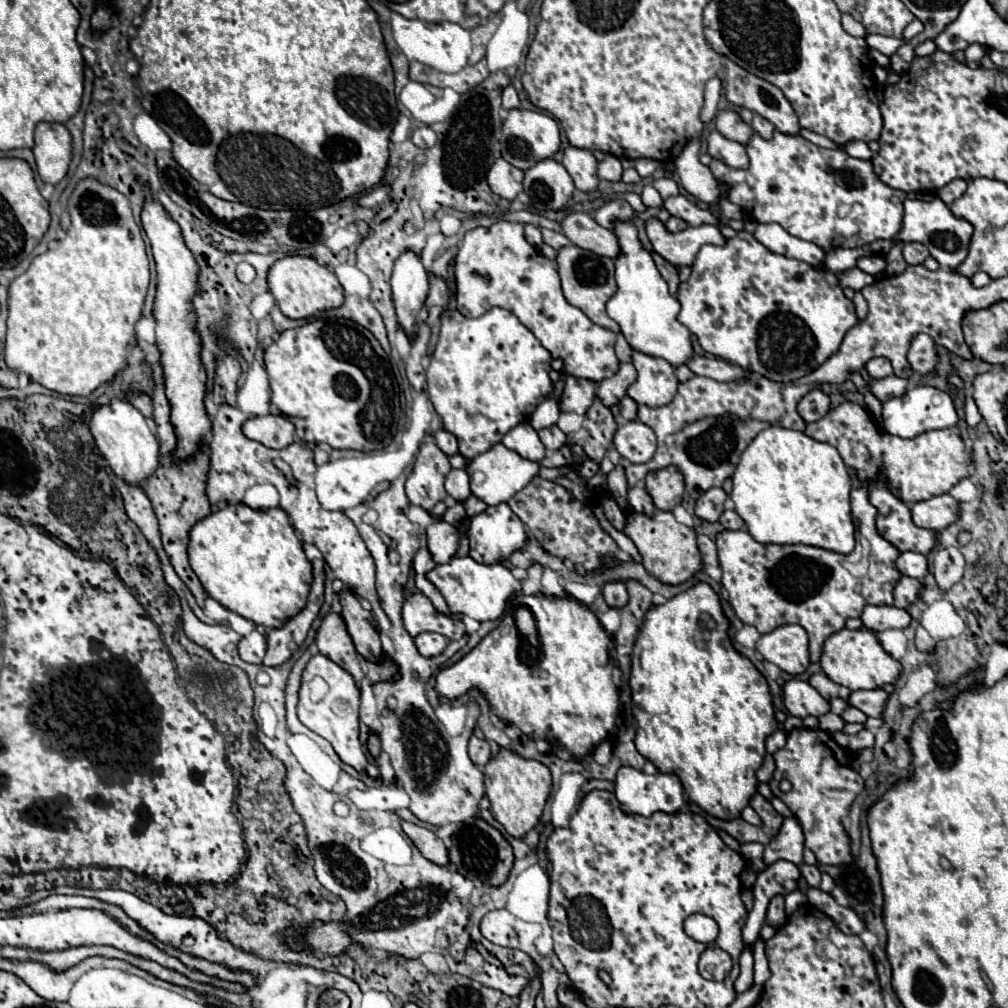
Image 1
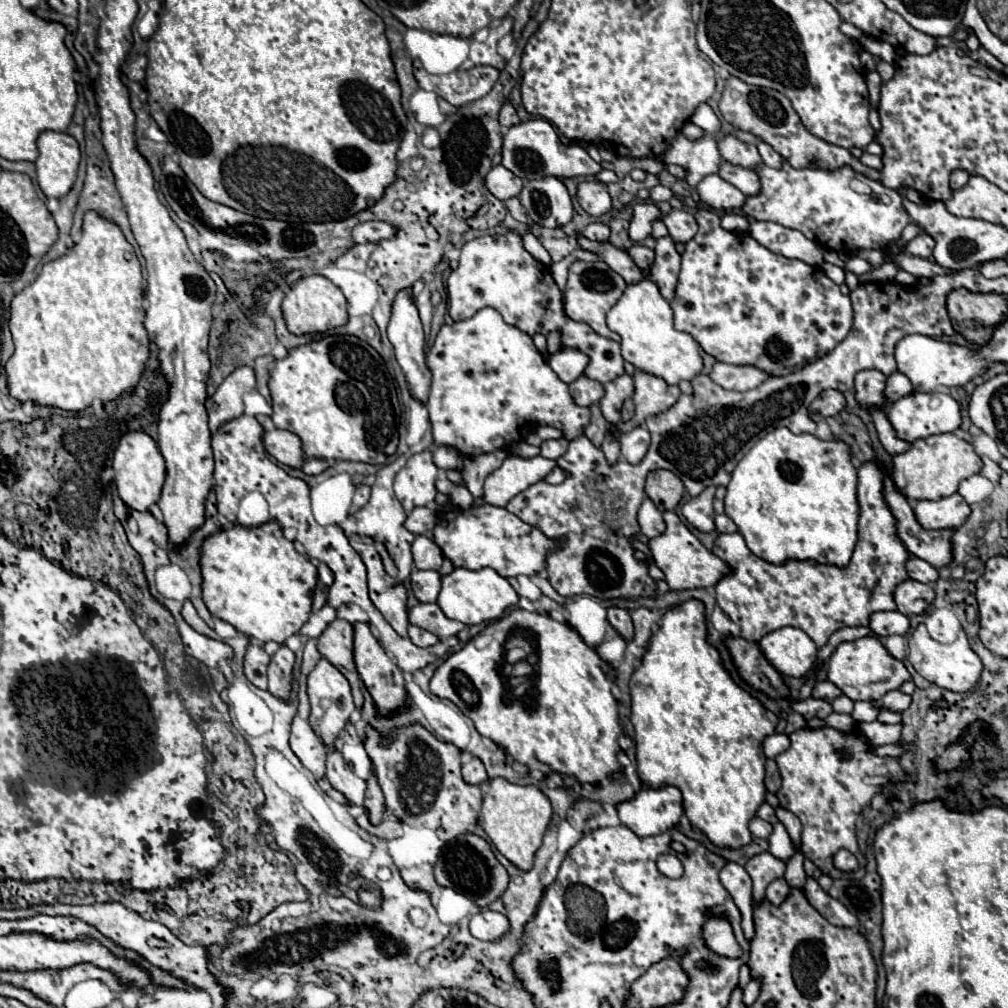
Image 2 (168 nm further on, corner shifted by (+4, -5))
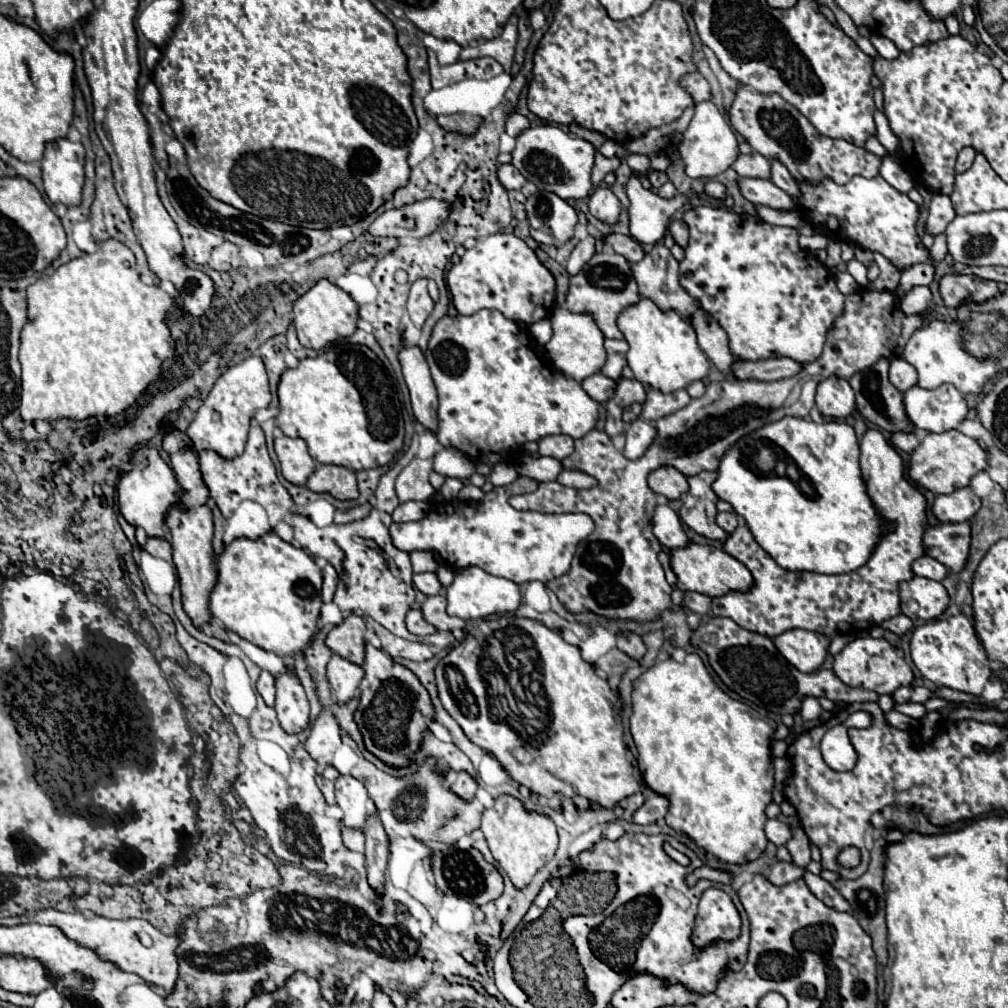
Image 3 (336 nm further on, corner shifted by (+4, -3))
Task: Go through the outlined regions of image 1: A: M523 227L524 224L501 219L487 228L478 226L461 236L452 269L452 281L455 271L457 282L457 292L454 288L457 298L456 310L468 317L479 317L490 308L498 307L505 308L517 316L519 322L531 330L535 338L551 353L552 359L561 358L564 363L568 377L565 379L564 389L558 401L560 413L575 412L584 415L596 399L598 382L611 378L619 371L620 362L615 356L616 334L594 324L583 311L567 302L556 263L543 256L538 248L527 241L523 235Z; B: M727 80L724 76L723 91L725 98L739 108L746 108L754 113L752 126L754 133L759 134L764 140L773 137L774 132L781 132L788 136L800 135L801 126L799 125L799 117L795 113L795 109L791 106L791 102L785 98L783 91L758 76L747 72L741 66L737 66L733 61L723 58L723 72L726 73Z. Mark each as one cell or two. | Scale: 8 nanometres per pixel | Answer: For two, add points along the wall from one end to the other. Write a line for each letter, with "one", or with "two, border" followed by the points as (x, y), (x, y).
A: two, border (568, 375), (585, 377), (597, 383)
B: two, border (754, 114), (757, 113), (764, 117), (774, 127), (775, 131)

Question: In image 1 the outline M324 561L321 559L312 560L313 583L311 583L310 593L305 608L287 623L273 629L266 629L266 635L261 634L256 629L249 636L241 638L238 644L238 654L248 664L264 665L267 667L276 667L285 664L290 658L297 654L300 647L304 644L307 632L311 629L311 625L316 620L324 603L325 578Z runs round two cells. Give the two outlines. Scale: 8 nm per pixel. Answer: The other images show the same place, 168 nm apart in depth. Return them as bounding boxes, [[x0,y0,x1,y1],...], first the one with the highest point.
[[262,560,326,666],[238,629,266,665]]

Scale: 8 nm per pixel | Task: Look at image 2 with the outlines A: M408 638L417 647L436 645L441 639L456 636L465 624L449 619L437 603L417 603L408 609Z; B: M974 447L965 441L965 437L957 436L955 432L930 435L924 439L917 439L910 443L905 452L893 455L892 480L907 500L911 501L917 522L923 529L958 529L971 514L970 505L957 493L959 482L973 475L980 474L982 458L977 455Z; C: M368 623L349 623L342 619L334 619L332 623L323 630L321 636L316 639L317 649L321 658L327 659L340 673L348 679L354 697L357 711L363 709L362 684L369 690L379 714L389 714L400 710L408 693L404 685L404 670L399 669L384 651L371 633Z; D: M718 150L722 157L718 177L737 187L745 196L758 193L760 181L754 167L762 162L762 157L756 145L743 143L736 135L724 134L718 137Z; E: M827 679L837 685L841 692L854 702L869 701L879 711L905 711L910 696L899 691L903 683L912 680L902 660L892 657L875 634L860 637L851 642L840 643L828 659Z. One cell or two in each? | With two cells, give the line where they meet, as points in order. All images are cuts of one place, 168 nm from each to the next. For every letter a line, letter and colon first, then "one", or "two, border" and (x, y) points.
A: two, border (410, 625), (414, 624), (424, 628), (440, 639)
B: two, border (956, 492), (940, 498), (911, 501)
C: two, border (353, 625), (353, 662), (362, 683)
D: two, border (722, 160), (728, 160), (753, 169)
E: two, border (898, 690), (888, 690), (880, 697), (870, 701)

